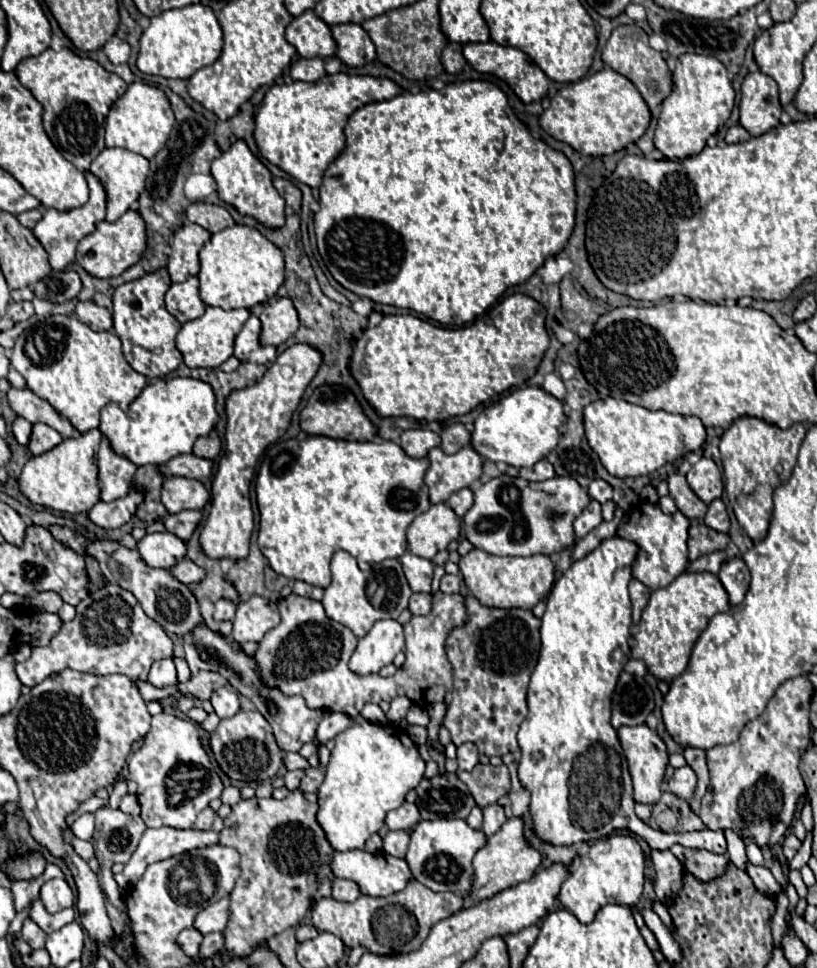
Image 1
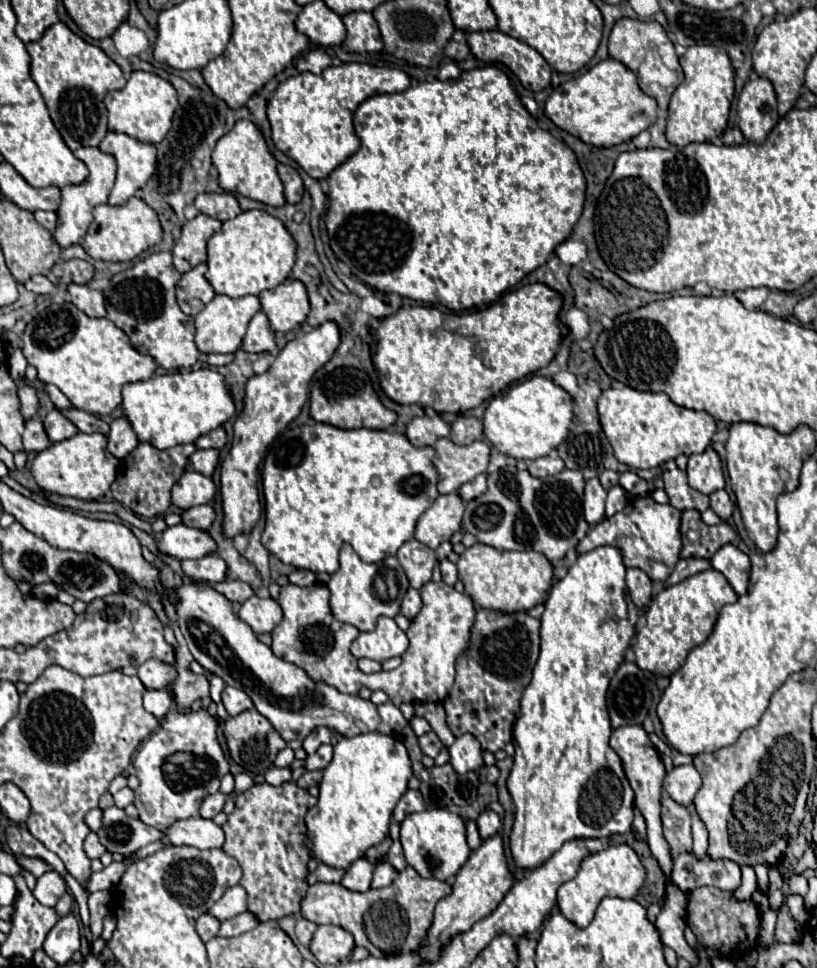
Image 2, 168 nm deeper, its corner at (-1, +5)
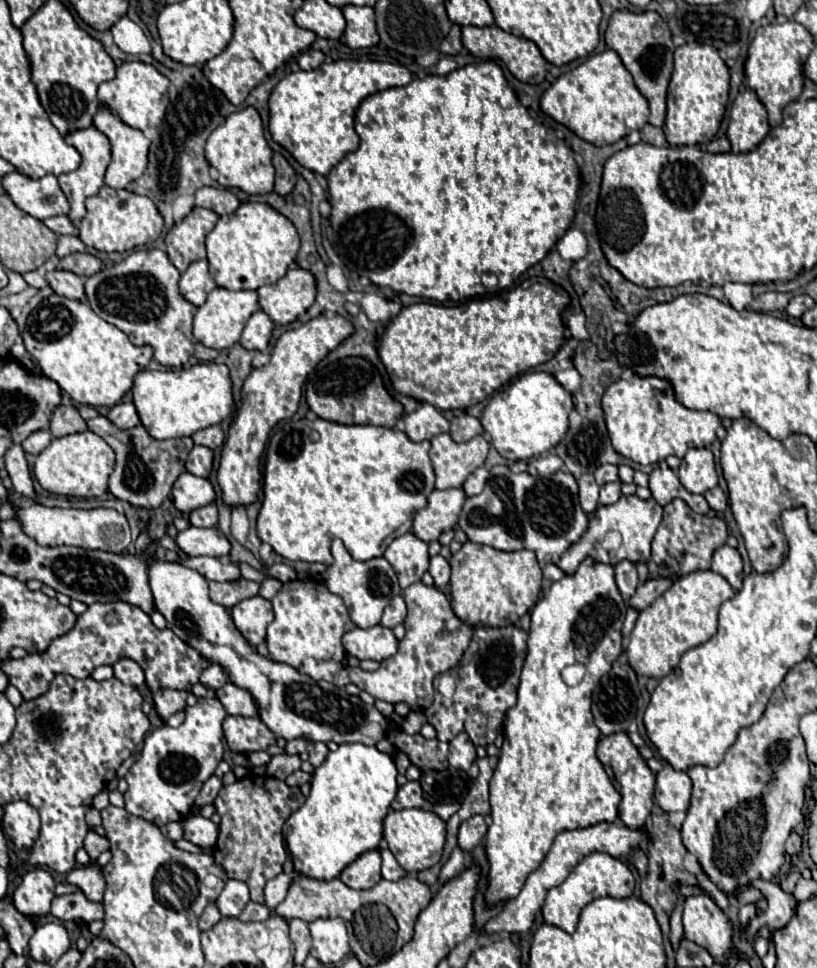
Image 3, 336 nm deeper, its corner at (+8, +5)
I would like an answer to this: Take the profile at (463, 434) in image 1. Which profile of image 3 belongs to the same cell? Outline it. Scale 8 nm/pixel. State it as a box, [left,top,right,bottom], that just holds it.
[449,413,483,443]

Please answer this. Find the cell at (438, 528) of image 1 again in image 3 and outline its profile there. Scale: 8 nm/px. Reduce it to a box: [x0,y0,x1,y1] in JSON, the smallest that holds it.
[411,489,465,543]

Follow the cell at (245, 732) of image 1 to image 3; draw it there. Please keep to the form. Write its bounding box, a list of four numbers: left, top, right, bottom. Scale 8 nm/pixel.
[223,717,275,755]

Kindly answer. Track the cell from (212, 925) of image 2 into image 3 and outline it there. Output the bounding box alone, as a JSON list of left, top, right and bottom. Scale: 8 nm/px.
[199,903,221,931]

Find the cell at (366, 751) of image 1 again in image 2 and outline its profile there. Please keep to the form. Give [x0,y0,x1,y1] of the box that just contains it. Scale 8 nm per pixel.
[306,731,412,869]

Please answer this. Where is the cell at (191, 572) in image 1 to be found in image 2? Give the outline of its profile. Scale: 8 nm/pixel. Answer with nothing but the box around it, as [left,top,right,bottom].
[182,555,226,583]

